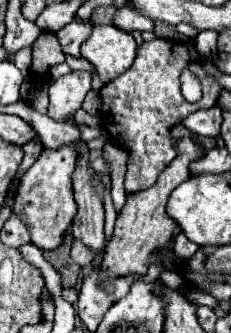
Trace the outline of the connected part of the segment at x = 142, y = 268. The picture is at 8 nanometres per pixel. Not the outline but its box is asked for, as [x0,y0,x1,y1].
[102,139,204,279]

